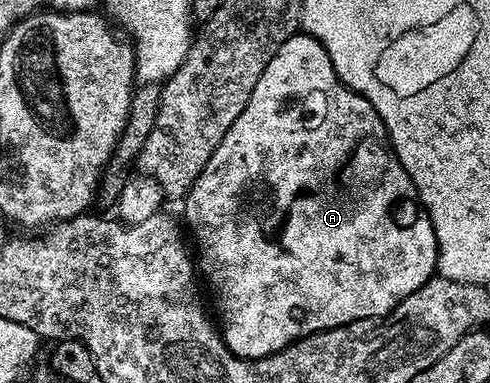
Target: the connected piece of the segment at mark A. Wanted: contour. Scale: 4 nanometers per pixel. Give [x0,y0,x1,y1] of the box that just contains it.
[183,33,438,359]

